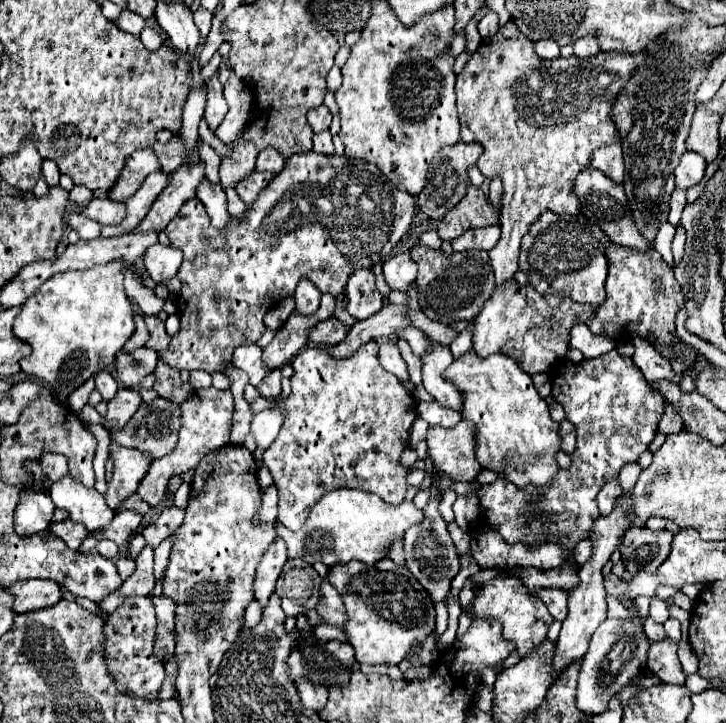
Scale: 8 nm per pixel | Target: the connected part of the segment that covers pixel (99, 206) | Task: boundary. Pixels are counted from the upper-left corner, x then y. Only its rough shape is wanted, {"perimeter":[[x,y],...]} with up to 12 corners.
{"perimeter":[[92,199],[84,215],[100,225],[118,225],[126,207]]}

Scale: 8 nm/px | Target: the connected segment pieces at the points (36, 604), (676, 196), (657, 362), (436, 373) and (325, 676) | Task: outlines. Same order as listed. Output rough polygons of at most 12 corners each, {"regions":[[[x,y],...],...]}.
{"regions":[[[50,579],[18,581],[6,587],[12,611],[28,613],[62,599]],[[676,189],[670,199],[668,221],[680,223],[686,207],[686,191]],[[634,337],[632,361],[648,383],[680,377],[646,339]],[[438,343],[422,355],[424,389],[444,407],[462,411],[462,395],[442,379],[452,363]],[[300,631],[288,657],[290,677],[326,687],[346,685],[350,643],[324,643]]]}

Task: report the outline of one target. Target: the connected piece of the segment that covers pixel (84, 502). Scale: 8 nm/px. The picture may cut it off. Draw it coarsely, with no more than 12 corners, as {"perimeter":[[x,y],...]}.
{"perimeter":[[68,475],[50,487],[56,507],[90,533],[114,519],[96,489]]}

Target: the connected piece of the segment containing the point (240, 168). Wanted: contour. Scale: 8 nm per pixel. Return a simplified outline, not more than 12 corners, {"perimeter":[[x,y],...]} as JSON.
{"perimeter":[[240,137],[220,165],[222,187],[252,173],[258,149]]}

